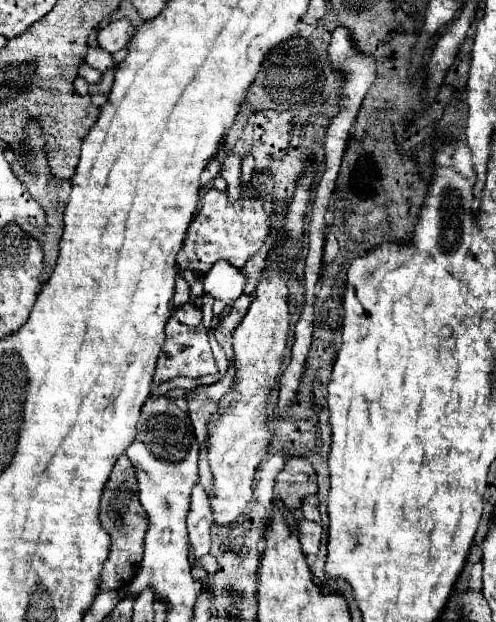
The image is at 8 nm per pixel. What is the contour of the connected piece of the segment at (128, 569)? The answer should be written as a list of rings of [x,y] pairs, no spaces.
[[[122,454],[118,458],[118,462],[114,464],[114,470],[110,474],[110,480],[106,482],[102,502],[100,502],[100,524],[110,534],[110,542],[112,542],[110,554],[102,568],[100,590],[120,590],[120,588],[128,586],[136,576],[134,570],[140,566],[142,552],[144,552],[142,550],[144,534],[148,530],[148,514],[138,500],[136,470],[126,454]]]

